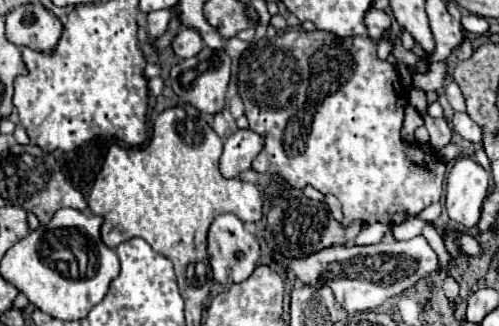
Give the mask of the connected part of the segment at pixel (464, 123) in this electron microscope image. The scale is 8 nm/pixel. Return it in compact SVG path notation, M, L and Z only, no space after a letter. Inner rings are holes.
M454 113L452 125L454 125L456 133L466 135L466 139L470 139L472 143L482 143L482 131L480 131L480 127L466 113Z

